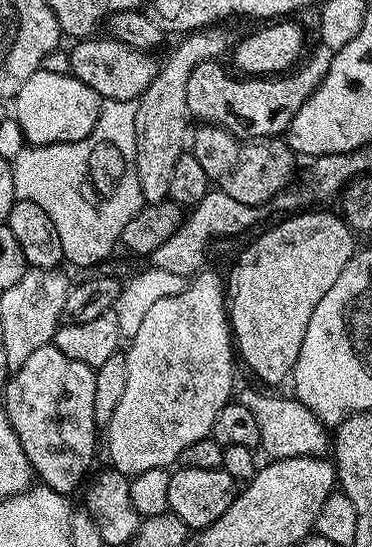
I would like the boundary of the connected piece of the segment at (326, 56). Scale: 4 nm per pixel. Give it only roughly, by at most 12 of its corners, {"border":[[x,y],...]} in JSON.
{"border":[[322,44],[283,76],[200,62],[189,115],[241,140],[283,135],[322,84]]}

